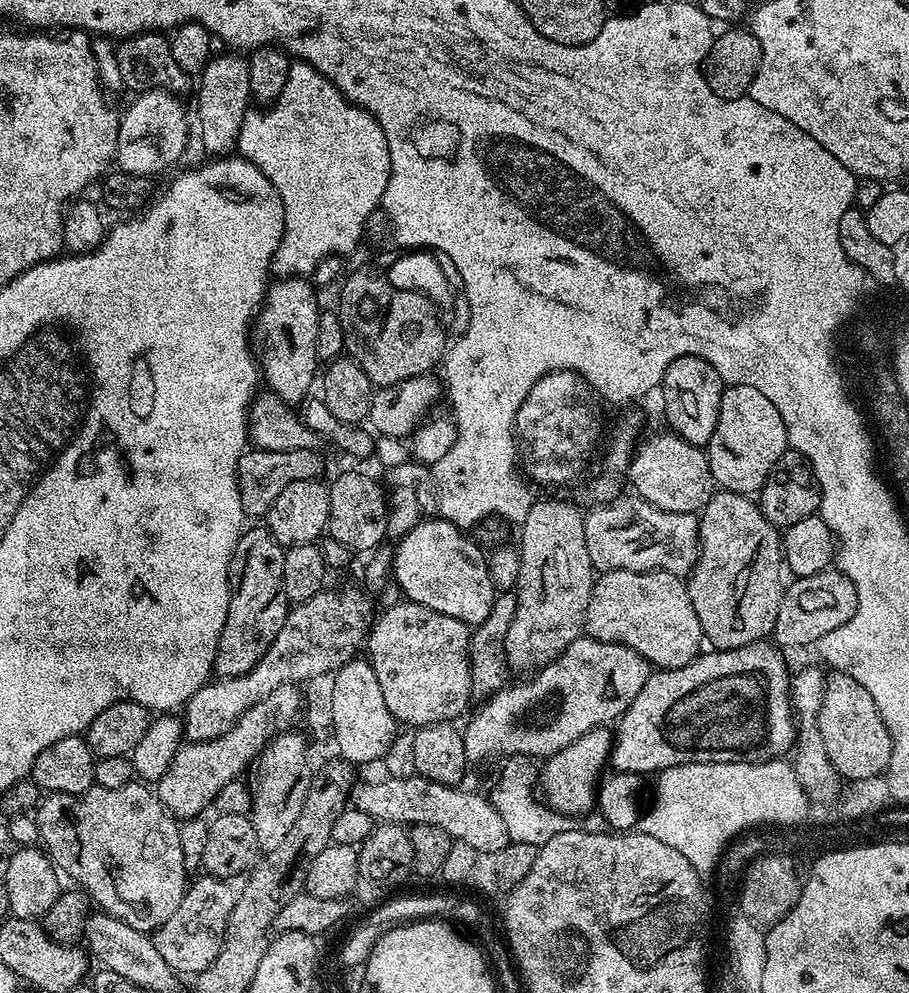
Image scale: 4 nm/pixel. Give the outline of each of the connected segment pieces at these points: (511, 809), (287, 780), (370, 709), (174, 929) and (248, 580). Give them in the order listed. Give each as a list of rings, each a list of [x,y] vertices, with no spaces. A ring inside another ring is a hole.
[[[510,756],[503,761],[504,769],[490,791],[490,799],[498,813],[506,822],[507,831],[513,844],[535,844],[537,846],[550,842],[563,832],[574,828],[573,817],[556,812],[538,795],[538,768],[527,756]],[[537,796],[537,797],[536,797]]]
[[[287,730],[280,735],[274,737],[267,745],[263,752],[258,757],[256,768],[256,784],[254,783],[254,791],[252,793],[252,810],[250,819],[254,826],[254,834],[258,834],[258,846],[261,853],[275,850],[278,847],[278,842],[282,842],[281,827],[279,824],[282,821],[282,813],[284,813],[284,798],[289,795],[290,790],[301,783],[300,775],[304,772],[304,759],[308,756],[308,744],[293,730]]]
[[[367,659],[347,660],[335,673],[330,723],[336,735],[336,744],[340,747],[339,755],[353,766],[368,764],[387,754],[396,736],[398,721],[386,706],[386,698],[382,698],[382,686],[378,686],[378,674],[374,674]]]
[[[200,874],[196,881],[187,885],[178,910],[160,928],[157,928],[152,941],[158,946],[158,954],[166,958],[166,962],[177,974],[192,972],[198,974],[206,970],[218,958],[218,950],[222,946],[224,931],[228,925],[230,914],[234,910],[236,892],[233,885],[219,876]]]
[[[249,527],[240,533],[236,556],[244,556],[244,569],[240,581],[235,581],[228,603],[226,626],[222,626],[220,645],[216,648],[214,672],[217,677],[227,678],[246,674],[270,650],[278,630],[288,617],[290,601],[284,592],[285,545],[279,544],[267,527]]]

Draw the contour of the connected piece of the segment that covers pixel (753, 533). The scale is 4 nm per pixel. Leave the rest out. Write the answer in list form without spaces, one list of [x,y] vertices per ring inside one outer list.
[[[723,490],[713,491],[712,497],[700,509],[698,519],[700,522],[700,557],[696,567],[687,577],[686,583],[690,594],[690,606],[694,606],[694,614],[698,614],[698,622],[704,631],[705,641],[716,650],[741,648],[767,641],[775,633],[778,610],[782,606],[786,586],[778,586],[778,583],[766,584],[766,600],[756,602],[756,606],[752,602],[738,600],[734,592],[740,590],[738,584],[742,582],[742,596],[744,596],[744,590],[746,590],[744,584],[750,578],[752,566],[756,562],[758,546],[764,536],[764,528],[769,528],[772,523],[768,521],[766,514],[762,514],[759,503],[751,495]]]

